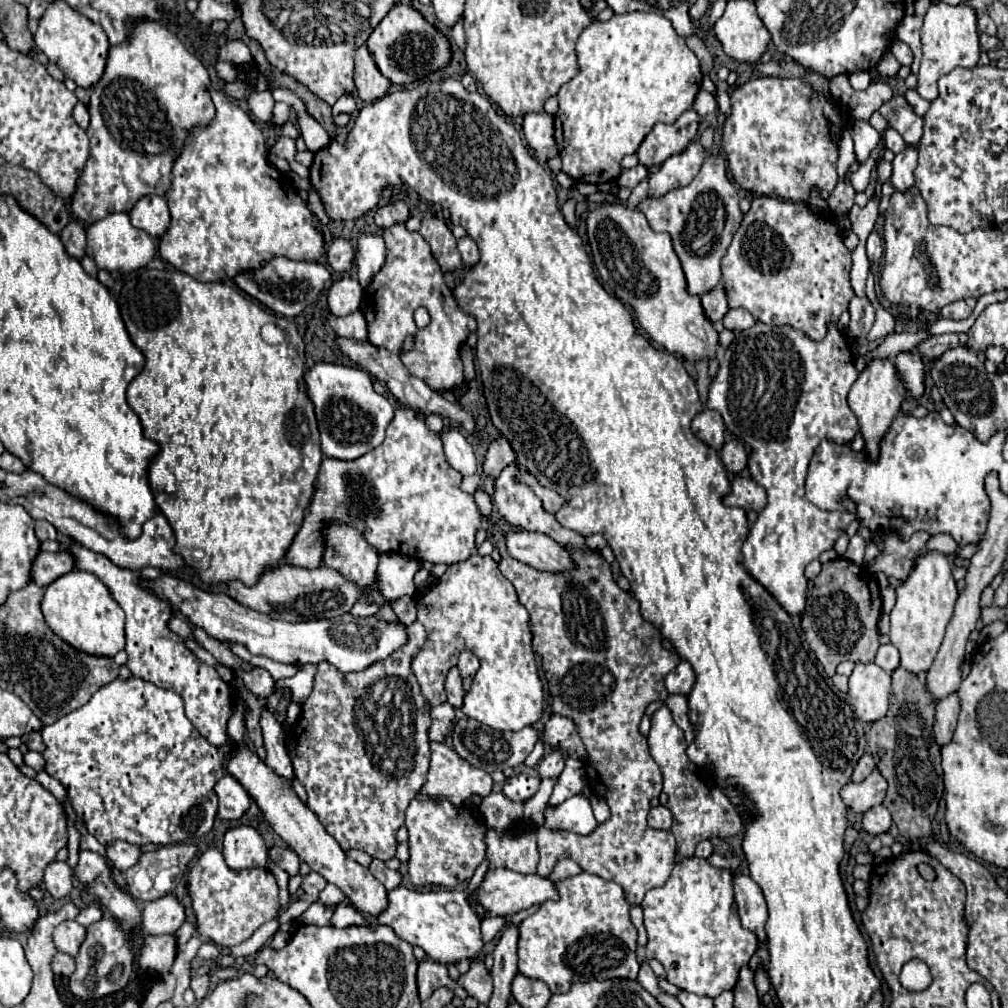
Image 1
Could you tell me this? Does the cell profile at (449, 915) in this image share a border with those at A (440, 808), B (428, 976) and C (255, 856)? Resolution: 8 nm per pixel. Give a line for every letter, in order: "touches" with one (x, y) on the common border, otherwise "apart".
A: touches (437, 886)
B: touches (436, 960)
C: apart

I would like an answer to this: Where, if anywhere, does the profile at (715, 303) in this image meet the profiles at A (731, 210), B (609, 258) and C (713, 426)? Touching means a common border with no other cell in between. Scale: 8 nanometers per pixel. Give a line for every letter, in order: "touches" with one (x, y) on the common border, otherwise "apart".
A: touches (710, 290)
B: touches (704, 313)
C: apart

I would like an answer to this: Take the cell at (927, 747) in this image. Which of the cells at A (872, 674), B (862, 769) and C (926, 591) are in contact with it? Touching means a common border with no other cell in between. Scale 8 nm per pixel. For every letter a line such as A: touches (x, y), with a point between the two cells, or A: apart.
A: touches (888, 702)
B: touches (872, 758)
C: touches (908, 670)

